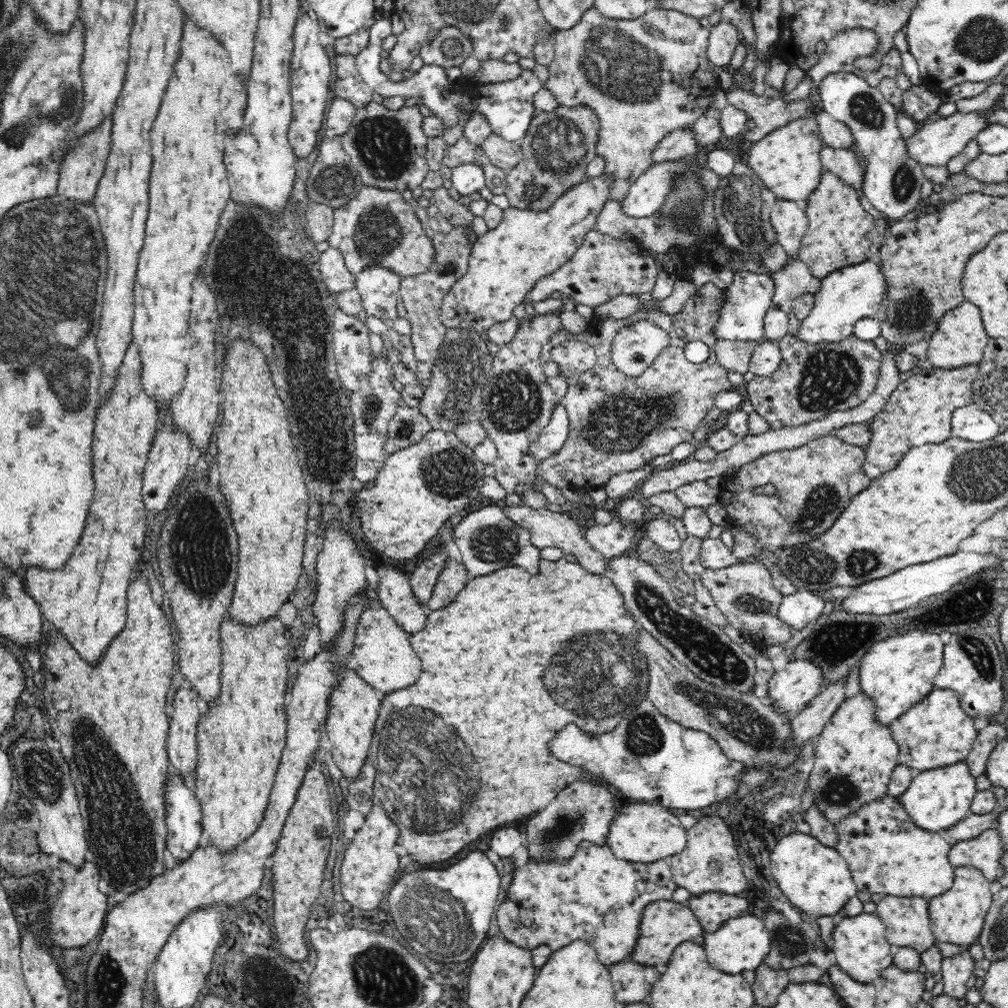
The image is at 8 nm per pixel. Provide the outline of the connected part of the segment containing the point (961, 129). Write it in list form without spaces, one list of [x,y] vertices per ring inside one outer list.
[[[1004,94],[998,96],[990,108],[985,110],[974,110],[974,112],[959,112],[940,118],[934,118],[932,122],[923,122],[918,124],[918,129],[914,135],[907,139],[908,150],[911,151],[911,155],[916,157],[916,161],[920,161],[922,166],[942,166],[947,162],[964,152],[965,148],[970,142],[976,141],[976,136],[979,132],[982,132],[984,128],[990,126],[990,114],[994,110],[1004,109]]]

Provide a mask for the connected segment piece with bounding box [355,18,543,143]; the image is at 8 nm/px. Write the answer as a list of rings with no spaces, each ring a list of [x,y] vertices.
[[[377,18],[377,21],[370,27],[367,45],[355,56],[356,66],[366,84],[384,98],[390,96],[402,96],[402,98],[416,98],[421,100],[422,105],[429,108],[430,112],[438,117],[442,117],[450,126],[458,124],[462,114],[472,114],[480,111],[488,117],[492,125],[492,133],[502,135],[510,142],[521,143],[534,118],[535,106],[533,96],[543,86],[540,80],[533,73],[532,69],[522,69],[520,76],[514,80],[502,82],[492,82],[492,84],[476,85],[475,82],[465,79],[449,83],[444,71],[444,67],[434,65],[424,65],[421,70],[414,73],[410,78],[399,82],[393,82],[389,75],[384,74],[379,69],[379,45],[392,34],[391,19]]]

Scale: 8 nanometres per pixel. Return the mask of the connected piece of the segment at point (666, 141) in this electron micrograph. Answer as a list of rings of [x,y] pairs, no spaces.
[[[691,129],[676,130],[666,135],[653,150],[654,163],[681,159],[686,155],[701,154],[701,149],[695,143]]]

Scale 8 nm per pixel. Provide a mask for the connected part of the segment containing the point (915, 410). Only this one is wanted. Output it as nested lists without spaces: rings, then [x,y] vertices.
[[[968,363],[956,368],[940,368],[927,364],[901,382],[892,393],[886,408],[870,421],[872,438],[866,445],[864,471],[874,478],[896,468],[900,460],[916,446],[946,442],[952,434],[952,416],[955,410],[974,403],[974,381],[982,363]]]

